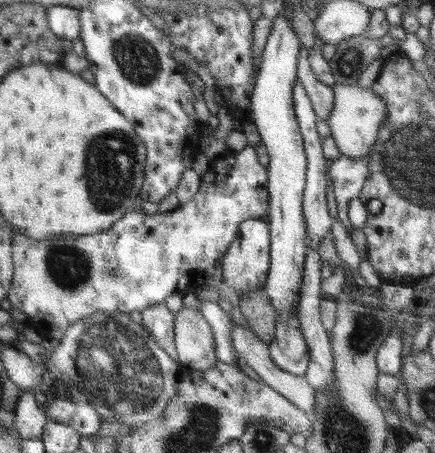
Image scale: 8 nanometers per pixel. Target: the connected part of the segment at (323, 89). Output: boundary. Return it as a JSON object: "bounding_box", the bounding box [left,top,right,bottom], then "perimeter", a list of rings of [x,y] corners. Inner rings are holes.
{"bounding_box":[296,44,334,122],"perimeter":[[[301,44],[299,54],[297,56],[296,66],[297,81],[299,81],[308,94],[313,112],[317,116],[317,120],[327,122],[329,114],[334,108],[334,90],[332,86],[323,84],[311,70],[308,60],[308,49]]]}

